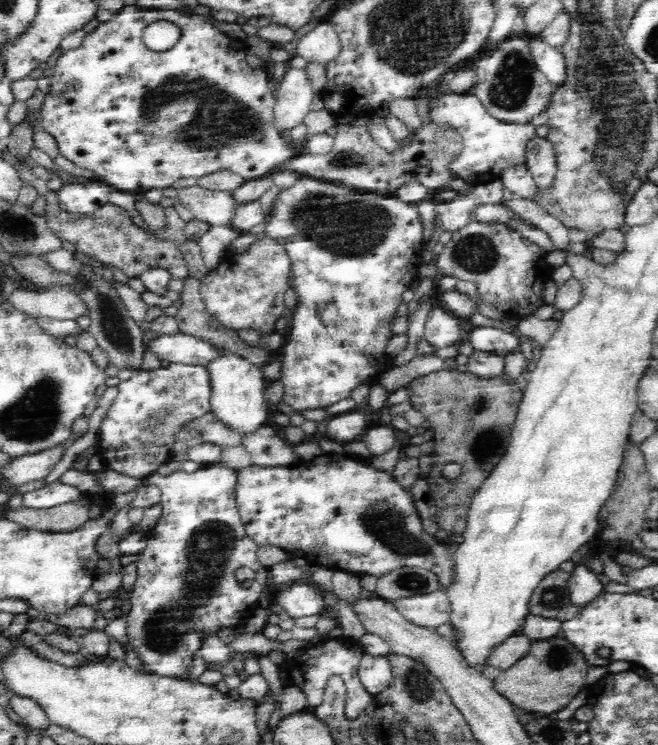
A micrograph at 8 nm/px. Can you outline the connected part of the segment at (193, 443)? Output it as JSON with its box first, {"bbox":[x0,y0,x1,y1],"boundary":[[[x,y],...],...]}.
{"bbox":[174,411,244,463],"boundary":[[[210,411],[202,414],[200,418],[186,422],[174,434],[174,448],[175,454],[178,454],[178,463],[182,460],[182,456],[186,458],[189,449],[194,449],[202,443],[214,443],[224,449],[242,446],[244,440],[226,428],[226,424],[220,423]]]}

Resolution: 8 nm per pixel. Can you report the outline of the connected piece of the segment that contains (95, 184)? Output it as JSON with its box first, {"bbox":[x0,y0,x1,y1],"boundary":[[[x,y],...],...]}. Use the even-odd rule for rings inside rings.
{"bbox":[57,179,112,214],"boundary":[[[94,179],[66,184],[57,192],[57,197],[68,212],[88,214],[104,206],[112,190],[106,183]]]}

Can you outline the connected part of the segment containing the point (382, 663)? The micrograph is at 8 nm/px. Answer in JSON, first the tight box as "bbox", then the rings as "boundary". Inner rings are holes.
{"bbox":[357,653,393,696],"boundary":[[[365,653],[357,670],[362,686],[372,696],[382,692],[393,681],[393,671],[387,655],[372,656]]]}

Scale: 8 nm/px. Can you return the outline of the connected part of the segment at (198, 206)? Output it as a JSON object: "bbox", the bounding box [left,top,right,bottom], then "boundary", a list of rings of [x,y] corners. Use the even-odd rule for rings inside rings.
{"bbox":[177,185,238,226],"boundary":[[[200,185],[177,190],[177,202],[190,210],[196,220],[212,226],[229,226],[238,204],[232,193],[204,189]]]}

